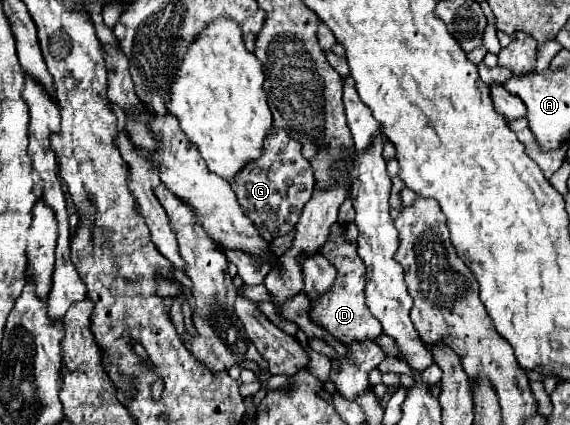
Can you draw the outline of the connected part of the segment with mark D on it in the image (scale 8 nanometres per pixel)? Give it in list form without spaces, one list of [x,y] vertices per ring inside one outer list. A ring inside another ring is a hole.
[[[337,222],[331,228],[331,238],[327,240],[327,246],[323,246],[321,254],[325,258],[329,258],[333,262],[333,266],[337,268],[337,280],[335,286],[323,296],[319,298],[319,302],[315,302],[315,306],[311,308],[311,318],[323,326],[331,336],[337,336],[343,342],[361,342],[361,340],[375,340],[375,336],[381,334],[379,330],[379,322],[375,322],[375,318],[371,318],[371,312],[367,310],[365,304],[365,266],[363,262],[357,258],[357,250],[355,244],[345,242],[345,232],[343,226]]]

